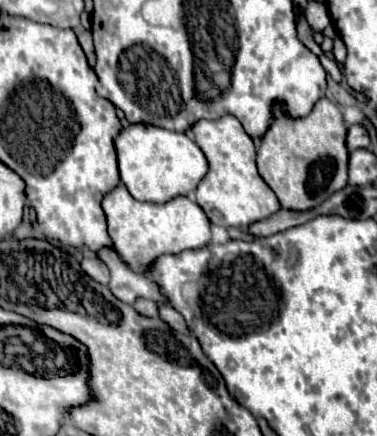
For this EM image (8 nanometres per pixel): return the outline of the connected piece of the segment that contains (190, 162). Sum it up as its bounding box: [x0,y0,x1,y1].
[115,124,209,204]

